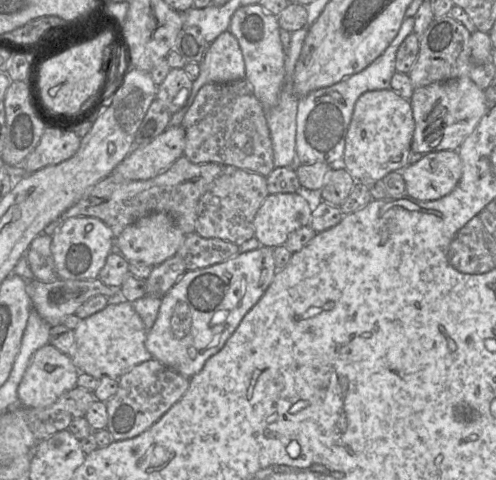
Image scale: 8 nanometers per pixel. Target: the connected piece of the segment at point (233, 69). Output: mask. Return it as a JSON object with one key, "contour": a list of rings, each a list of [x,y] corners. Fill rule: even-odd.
{"contour":[[[229,31],[221,33],[204,54],[209,82],[232,82],[245,79],[245,63],[238,40]]]}

